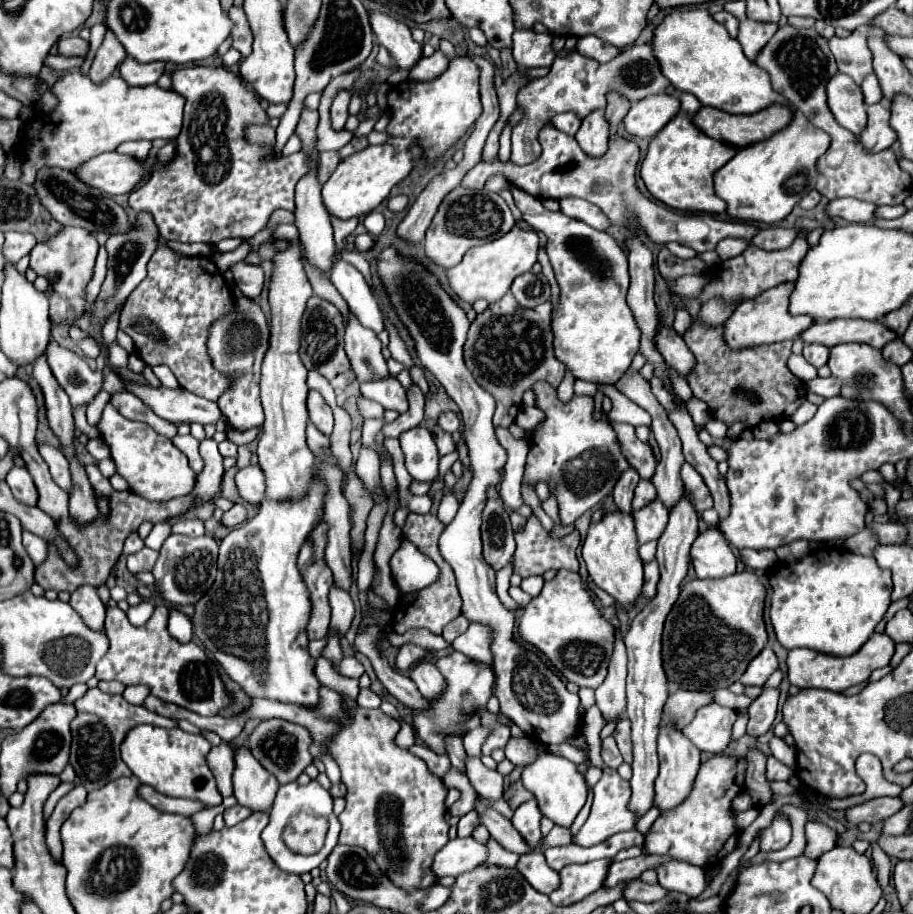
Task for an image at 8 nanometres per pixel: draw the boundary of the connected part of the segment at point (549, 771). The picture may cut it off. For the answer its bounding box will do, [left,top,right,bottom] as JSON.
[522,746,586,828]

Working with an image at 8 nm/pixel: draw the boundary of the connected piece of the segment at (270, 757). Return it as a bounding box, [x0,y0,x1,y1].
[248,718,314,784]

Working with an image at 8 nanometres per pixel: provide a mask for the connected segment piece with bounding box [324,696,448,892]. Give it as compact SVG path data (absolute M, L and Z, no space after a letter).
M342 698L344 712L348 716L348 722L324 744L324 750L334 758L342 772L342 782L346 784L346 808L338 816L342 830L340 830L340 844L348 846L360 846L366 848L366 852L376 860L380 870L386 874L386 878L406 890L428 890L438 882L438 876L432 872L432 862L436 852L446 844L448 840L448 822L446 822L446 786L438 776L434 776L426 762L418 756L414 756L408 748L396 746L394 738L400 730L400 722L392 716L384 714L382 710L368 710L358 706L352 698Z

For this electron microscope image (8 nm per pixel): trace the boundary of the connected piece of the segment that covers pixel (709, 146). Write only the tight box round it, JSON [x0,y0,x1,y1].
[640,114,736,212]

